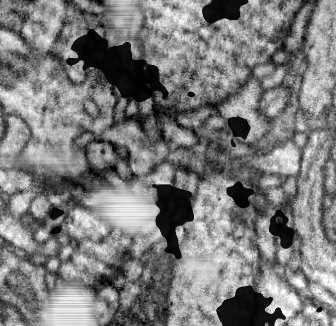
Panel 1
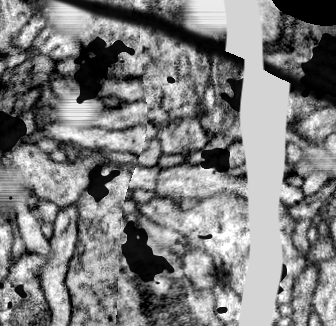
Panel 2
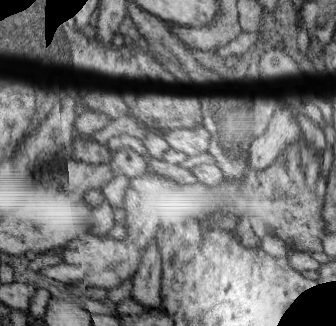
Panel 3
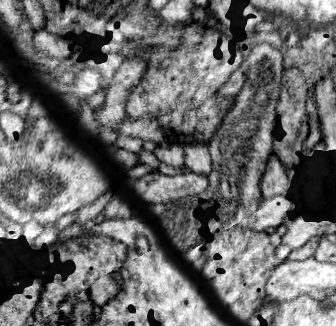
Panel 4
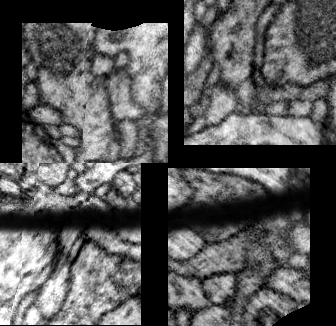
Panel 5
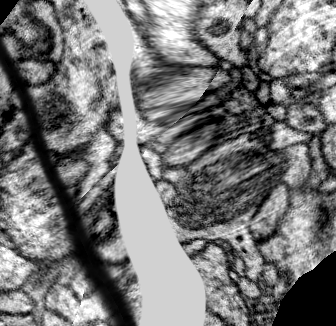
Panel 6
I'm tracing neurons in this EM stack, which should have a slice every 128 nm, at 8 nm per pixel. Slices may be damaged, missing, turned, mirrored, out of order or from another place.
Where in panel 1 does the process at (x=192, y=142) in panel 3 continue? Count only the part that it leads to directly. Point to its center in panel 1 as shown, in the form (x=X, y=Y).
(x=151, y=125)

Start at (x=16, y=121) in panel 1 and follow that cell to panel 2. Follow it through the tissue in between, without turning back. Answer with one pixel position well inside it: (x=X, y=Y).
(x=335, y=144)

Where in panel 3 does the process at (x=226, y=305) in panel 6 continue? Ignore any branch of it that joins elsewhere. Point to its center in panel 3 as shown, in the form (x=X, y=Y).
(x=288, y=203)

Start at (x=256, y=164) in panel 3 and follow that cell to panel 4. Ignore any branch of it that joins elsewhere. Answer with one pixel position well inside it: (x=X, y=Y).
(x=269, y=213)

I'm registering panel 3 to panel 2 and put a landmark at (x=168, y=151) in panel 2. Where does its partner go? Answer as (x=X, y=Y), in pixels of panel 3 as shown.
(x=175, y=148)

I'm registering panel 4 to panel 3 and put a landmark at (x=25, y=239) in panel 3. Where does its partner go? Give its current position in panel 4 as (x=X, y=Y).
(x=36, y=203)

